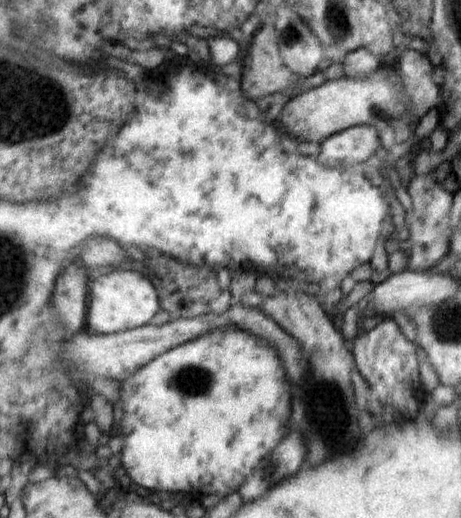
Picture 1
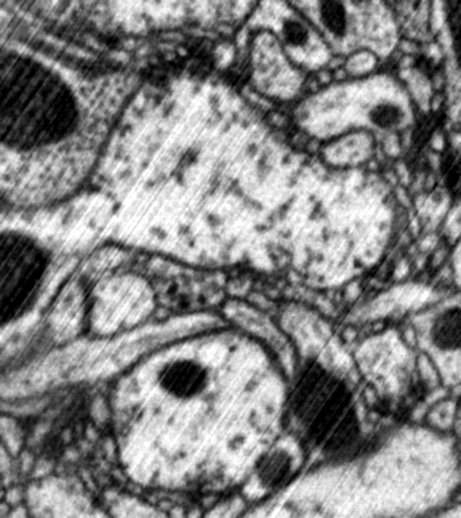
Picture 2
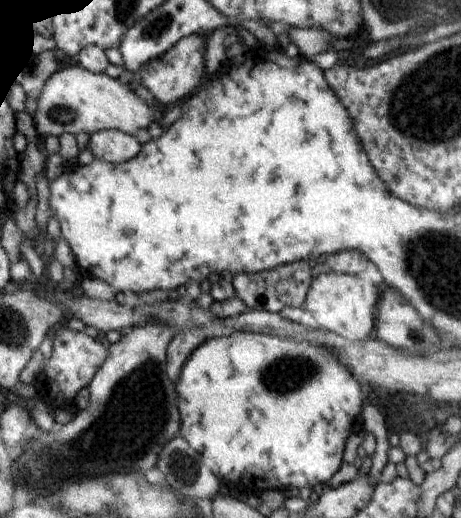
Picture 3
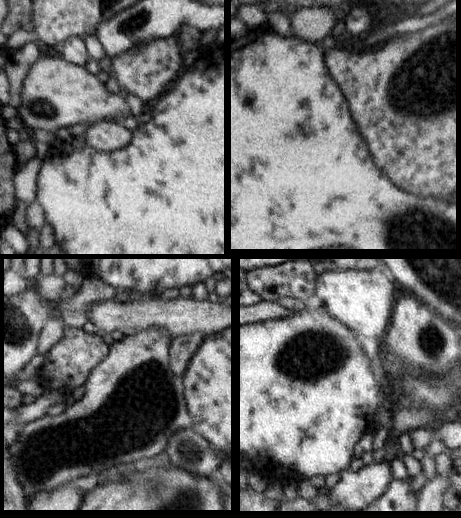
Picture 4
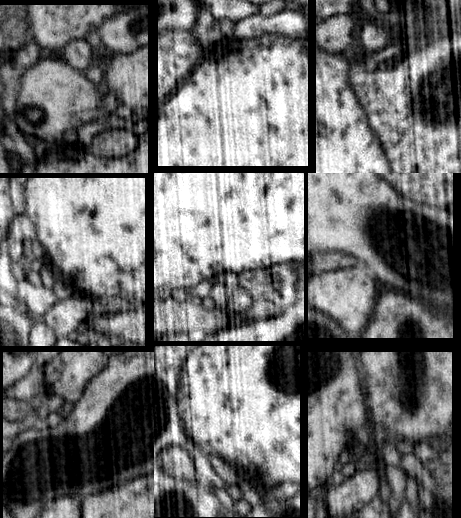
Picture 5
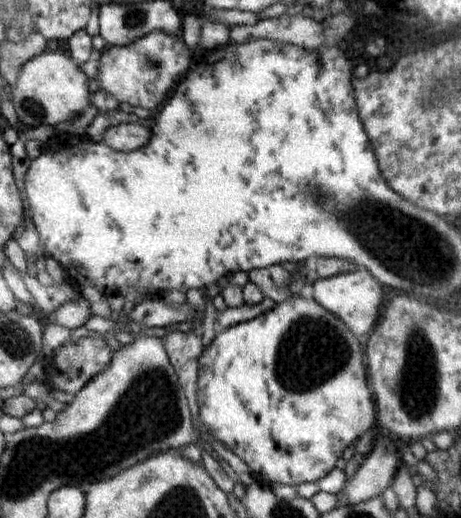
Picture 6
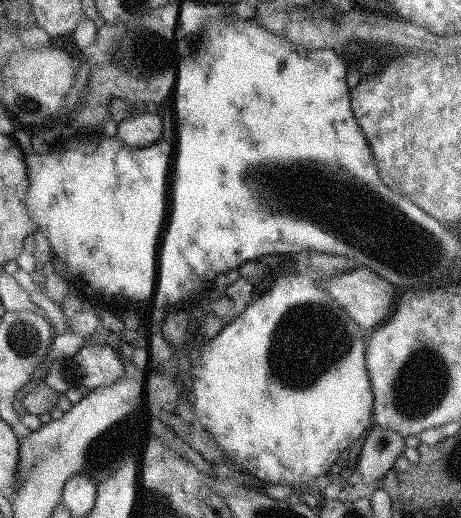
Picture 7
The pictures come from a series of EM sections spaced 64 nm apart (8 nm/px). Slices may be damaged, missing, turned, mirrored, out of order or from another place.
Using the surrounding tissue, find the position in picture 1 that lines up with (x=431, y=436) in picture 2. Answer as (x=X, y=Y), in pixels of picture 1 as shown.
(x=438, y=446)

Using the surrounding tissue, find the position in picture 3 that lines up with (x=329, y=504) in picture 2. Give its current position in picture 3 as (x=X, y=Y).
(x=131, y=504)

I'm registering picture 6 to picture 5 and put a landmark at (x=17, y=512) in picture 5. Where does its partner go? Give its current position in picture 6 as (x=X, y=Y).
(x=19, y=508)

